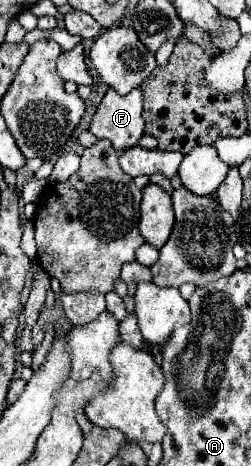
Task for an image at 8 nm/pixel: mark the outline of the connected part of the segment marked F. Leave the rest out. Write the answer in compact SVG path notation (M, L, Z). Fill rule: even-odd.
M138 86L126 96L120 96L110 88L92 118L90 132L96 138L110 140L116 150L136 146L144 134L142 88Z

